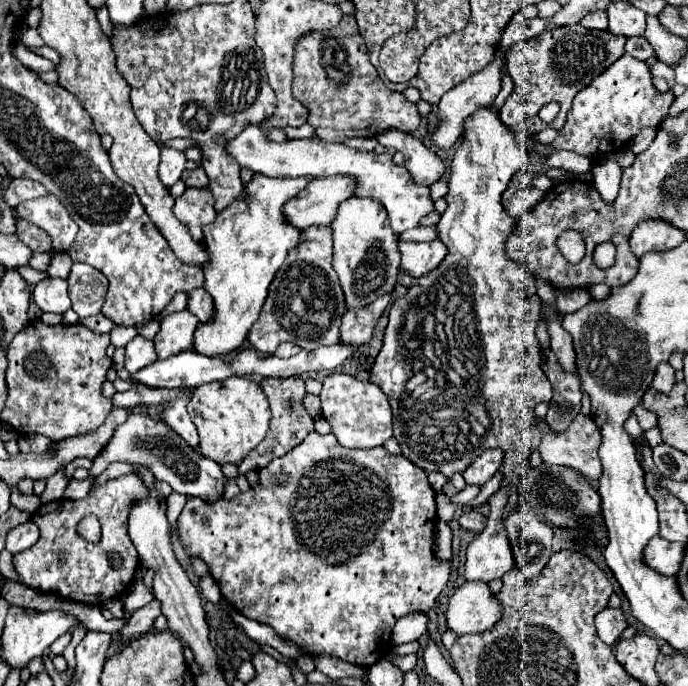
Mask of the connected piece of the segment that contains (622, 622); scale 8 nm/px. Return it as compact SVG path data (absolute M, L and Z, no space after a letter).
M606 607L604 611L600 611L596 615L596 631L598 631L598 637L608 645L608 647L614 647L622 635L622 631L628 627L624 615L620 609L612 609L612 607Z

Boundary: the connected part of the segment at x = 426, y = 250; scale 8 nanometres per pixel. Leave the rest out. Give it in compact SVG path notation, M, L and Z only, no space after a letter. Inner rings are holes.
M398 241L400 269L412 277L430 273L446 257L446 247L442 241Z

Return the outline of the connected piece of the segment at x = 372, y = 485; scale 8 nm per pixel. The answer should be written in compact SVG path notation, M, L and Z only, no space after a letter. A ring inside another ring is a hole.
M310 433L298 447L294 447L290 453L286 453L282 459L274 459L266 471L258 473L260 485L252 487L246 493L240 493L232 501L226 501L224 497L218 499L218 503L202 503L200 499L188 499L186 507L182 509L178 517L178 533L188 549L190 555L200 557L208 563L210 573L214 581L218 583L224 599L232 603L242 615L248 619L254 619L258 623L270 625L280 637L290 639L304 647L308 653L330 653L336 655L348 663L360 665L360 667L370 667L382 657L388 655L392 649L392 627L394 623L414 611L430 611L436 597L442 593L442 589L448 583L450 577L450 561L438 561L432 555L432 543L434 543L434 527L438 521L436 515L436 493L432 491L426 473L410 463L404 455L392 455L384 447L376 449L346 449L342 447L336 437L330 435L320 435L320 433ZM284 473L288 475L286 485L274 485L274 475Z

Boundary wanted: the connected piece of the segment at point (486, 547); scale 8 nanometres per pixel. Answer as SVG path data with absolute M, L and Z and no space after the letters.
M498 491L490 497L490 517L486 521L486 527L482 533L478 533L472 543L466 549L466 565L464 565L464 577L466 581L484 581L490 583L492 579L500 579L504 573L508 573L514 567L514 553L510 551L510 543L506 539L506 529L502 527L502 515L506 507L506 493Z

